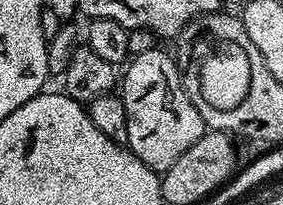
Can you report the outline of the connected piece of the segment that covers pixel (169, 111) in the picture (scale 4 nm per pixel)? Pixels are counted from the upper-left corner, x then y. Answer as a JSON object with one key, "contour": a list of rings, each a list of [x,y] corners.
{"contour":[[[162,47],[130,57],[126,68],[127,73],[121,76],[121,99],[129,126],[126,147],[141,158],[145,166],[162,174],[181,158],[181,154],[185,154],[185,150],[189,150],[189,146],[193,146],[193,142],[197,142],[197,138],[203,136],[205,123],[187,92],[181,68],[175,65],[169,53],[162,52]]]}

